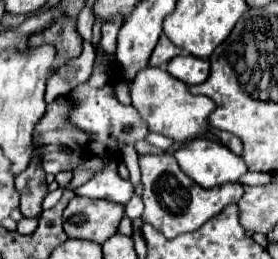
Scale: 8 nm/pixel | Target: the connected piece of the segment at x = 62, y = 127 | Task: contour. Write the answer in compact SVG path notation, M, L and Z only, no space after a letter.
M57 96L53 102L47 104L47 112L35 130L35 146L65 144L71 150L85 150L83 146L89 144L91 136L69 122L69 104L71 102L67 102L65 96Z

